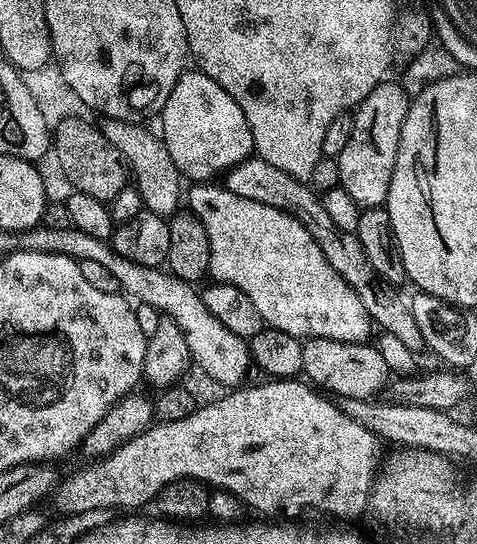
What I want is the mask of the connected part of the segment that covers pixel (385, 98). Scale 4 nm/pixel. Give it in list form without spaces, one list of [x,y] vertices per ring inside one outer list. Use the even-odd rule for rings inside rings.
[[[383,80],[353,111],[352,136],[344,144],[344,152],[338,154],[338,185],[363,208],[385,207],[388,188],[392,184],[392,172],[396,168],[396,152],[400,148],[400,128],[408,116],[412,101],[401,81]]]

